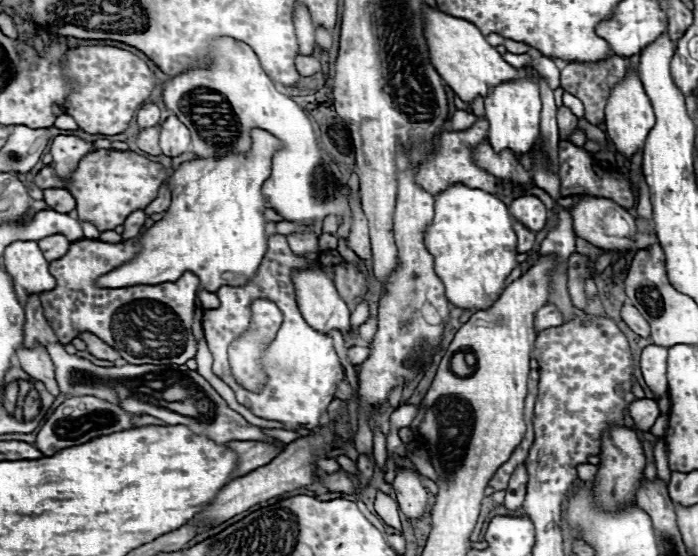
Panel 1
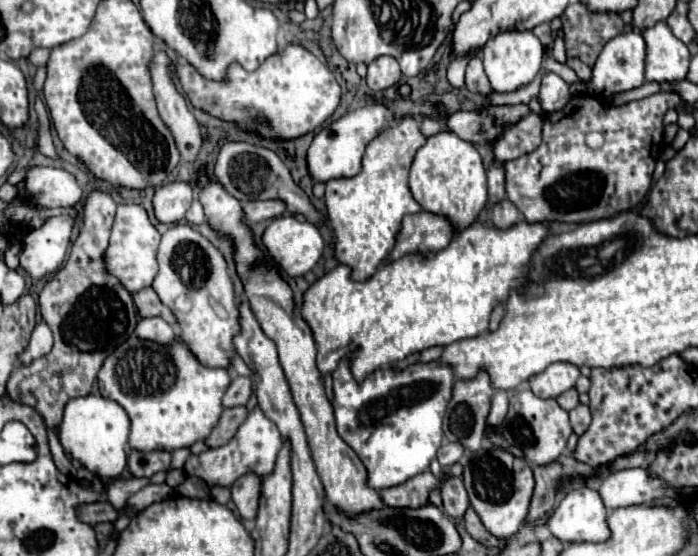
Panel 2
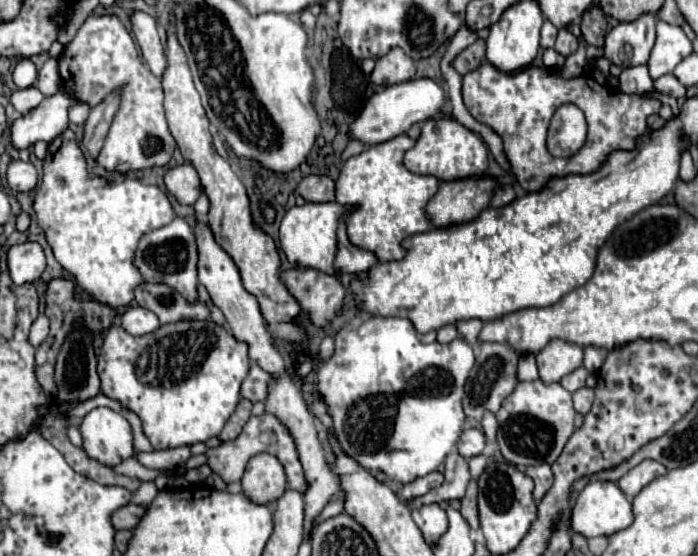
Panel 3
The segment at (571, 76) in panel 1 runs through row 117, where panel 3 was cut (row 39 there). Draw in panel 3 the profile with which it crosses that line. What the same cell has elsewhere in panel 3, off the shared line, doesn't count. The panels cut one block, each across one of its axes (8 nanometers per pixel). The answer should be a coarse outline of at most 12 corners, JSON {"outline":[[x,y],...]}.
{"outline":[[600,6],[586,10],[580,30],[588,46],[602,48],[608,30]]}

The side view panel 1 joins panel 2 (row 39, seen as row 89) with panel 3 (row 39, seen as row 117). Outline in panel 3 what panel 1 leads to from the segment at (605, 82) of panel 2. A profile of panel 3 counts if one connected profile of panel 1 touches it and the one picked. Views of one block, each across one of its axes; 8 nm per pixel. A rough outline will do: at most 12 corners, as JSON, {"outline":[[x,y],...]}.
{"outline":[[656,18],[606,34],[604,58],[622,70],[648,64]]}

